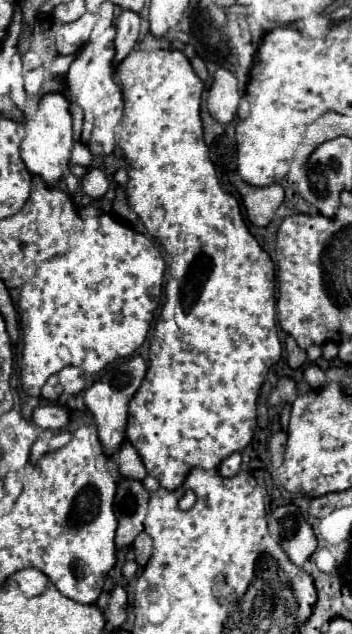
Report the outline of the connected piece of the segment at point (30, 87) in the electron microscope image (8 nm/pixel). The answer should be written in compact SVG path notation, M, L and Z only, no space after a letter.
M36 68L36 70L30 70L24 74L24 90L28 96L38 96L40 94L40 86L42 86L42 80L44 80L44 74L48 70L46 68Z

